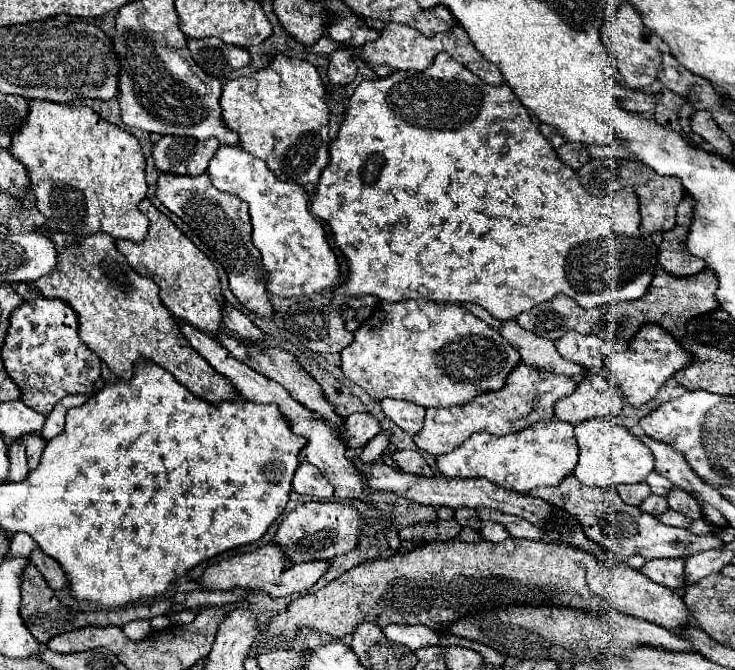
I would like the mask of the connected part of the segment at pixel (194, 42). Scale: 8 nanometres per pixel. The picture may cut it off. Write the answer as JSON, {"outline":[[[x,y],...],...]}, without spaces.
{"outline":[[[215,37],[211,39],[189,39],[187,41],[195,63],[211,77],[223,79],[229,73],[249,63],[249,51],[245,47],[227,45]]]}

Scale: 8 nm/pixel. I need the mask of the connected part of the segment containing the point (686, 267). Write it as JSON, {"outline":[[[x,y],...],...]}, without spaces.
{"outline":[[[685,195],[677,207],[677,225],[661,235],[663,241],[659,245],[659,263],[665,271],[677,277],[695,275],[705,269],[705,261],[693,257],[687,251],[687,235],[693,219],[693,209],[695,209],[693,197]]]}

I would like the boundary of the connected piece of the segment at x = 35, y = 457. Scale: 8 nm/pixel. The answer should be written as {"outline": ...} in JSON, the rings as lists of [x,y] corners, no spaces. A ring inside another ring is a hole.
{"outline":[[[29,433],[29,435],[21,435],[19,439],[15,439],[15,443],[25,445],[25,453],[27,453],[29,467],[35,469],[39,465],[39,457],[41,457],[47,441],[39,433]]]}

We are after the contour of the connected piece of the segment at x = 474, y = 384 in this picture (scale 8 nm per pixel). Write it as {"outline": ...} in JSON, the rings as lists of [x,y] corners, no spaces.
{"outline":[[[411,299],[411,301],[399,301],[399,303],[389,303],[389,301],[379,301],[373,309],[373,315],[363,321],[363,325],[355,331],[355,339],[351,345],[347,345],[341,351],[341,369],[345,373],[347,379],[351,379],[353,383],[361,385],[375,401],[383,399],[383,397],[393,397],[393,399],[405,399],[405,401],[413,401],[415,405],[421,407],[457,407],[457,405],[465,405],[467,401],[471,401],[475,395],[481,395],[485,391],[497,391],[503,387],[505,377],[511,373],[511,369],[519,363],[519,353],[495,331],[491,329],[485,321],[481,321],[479,317],[475,317],[471,311],[467,311],[461,305],[439,305],[439,303],[431,303],[431,301],[423,301],[423,299]]]}

